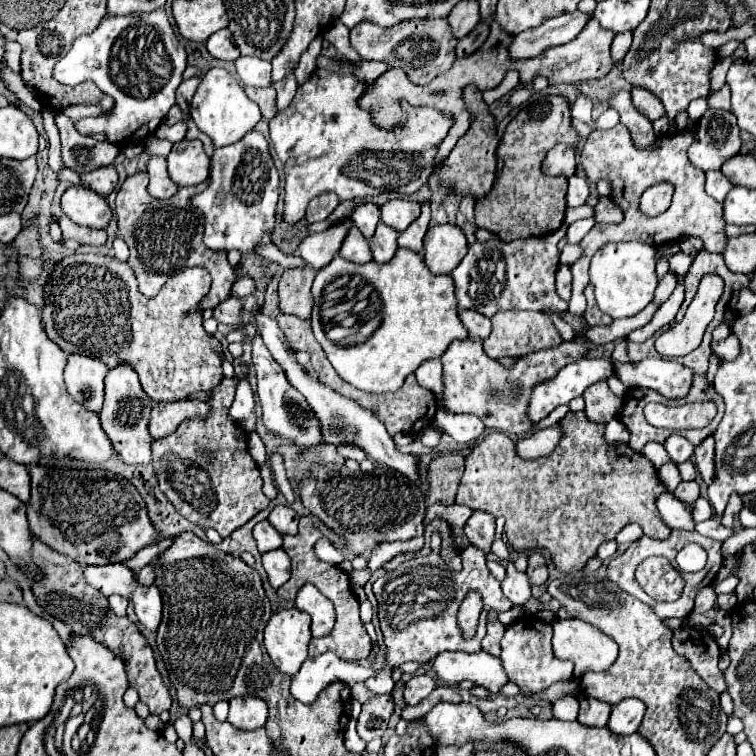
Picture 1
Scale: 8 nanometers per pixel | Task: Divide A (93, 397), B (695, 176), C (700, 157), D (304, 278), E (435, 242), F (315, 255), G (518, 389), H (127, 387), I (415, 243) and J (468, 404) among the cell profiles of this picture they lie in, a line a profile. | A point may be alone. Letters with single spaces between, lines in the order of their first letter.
A
B
C
D
E
F
G J
H
I

